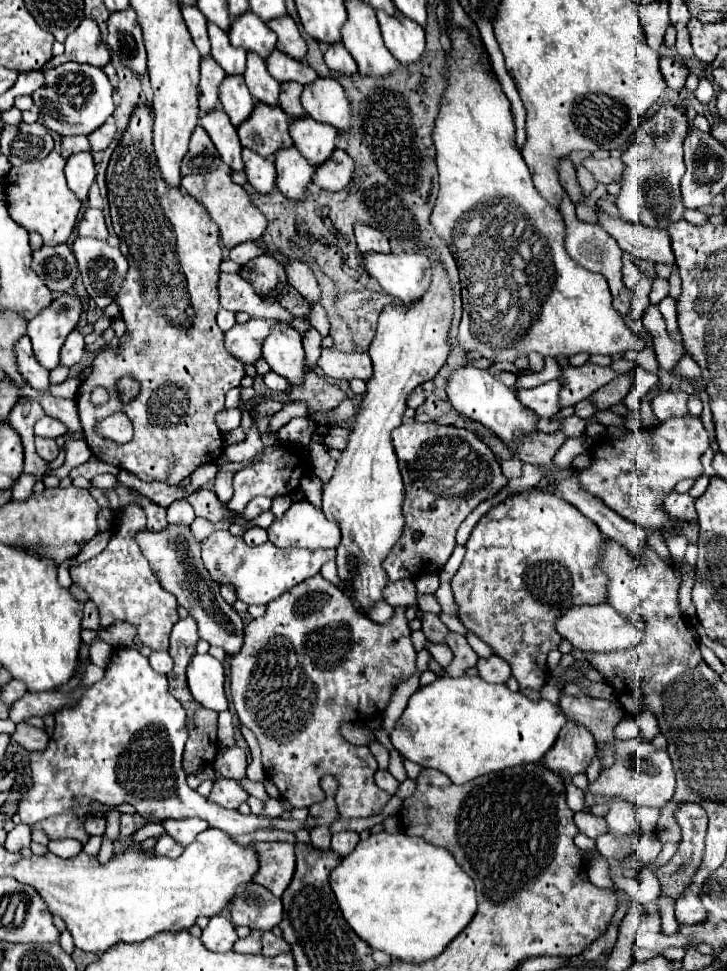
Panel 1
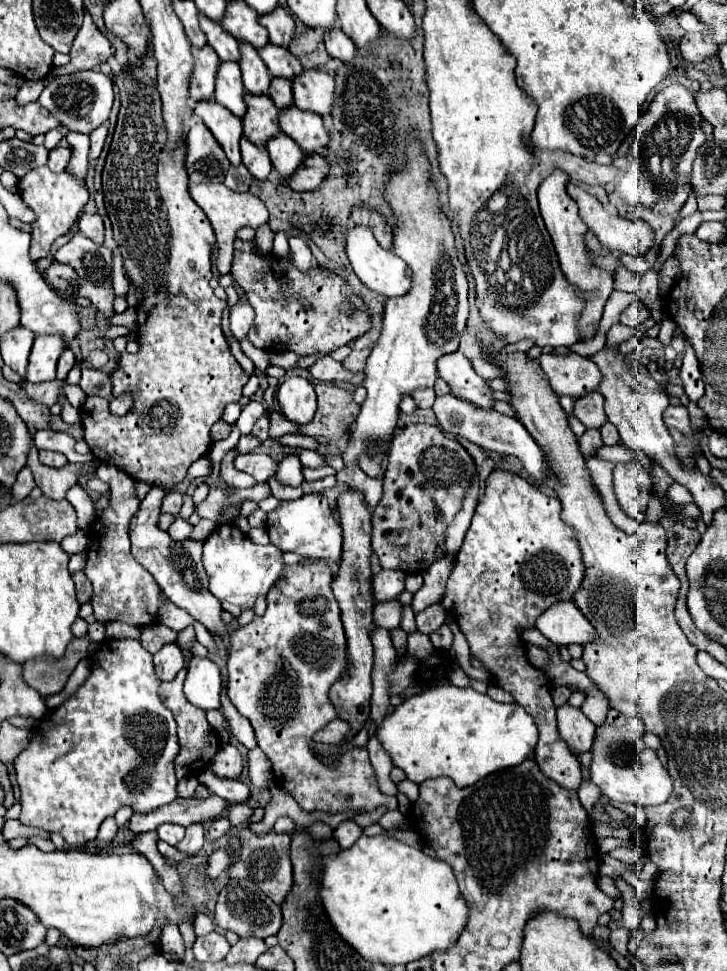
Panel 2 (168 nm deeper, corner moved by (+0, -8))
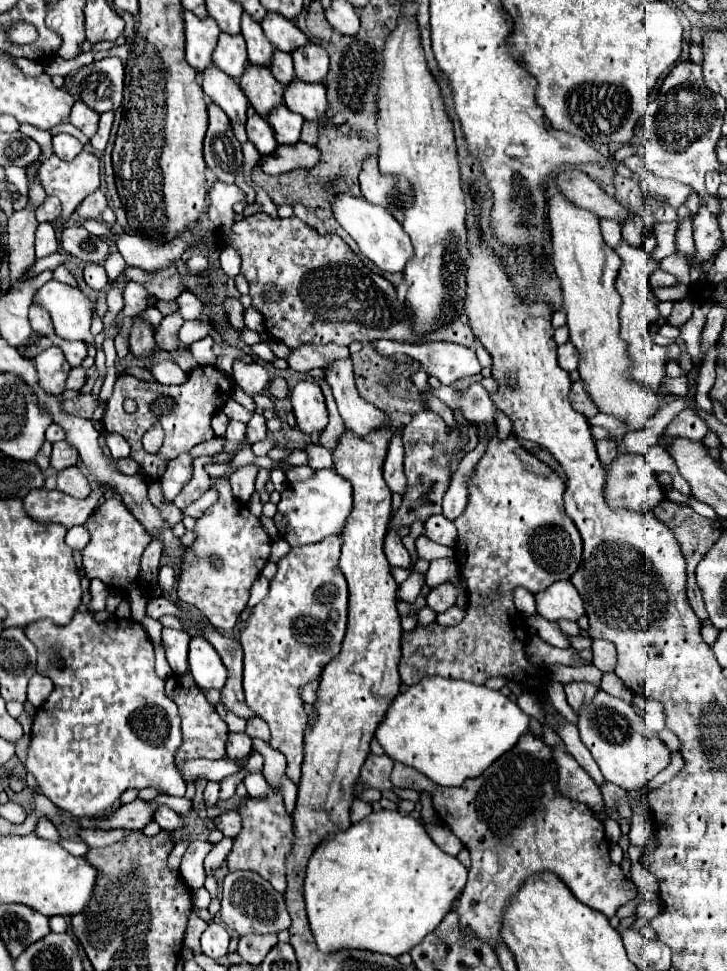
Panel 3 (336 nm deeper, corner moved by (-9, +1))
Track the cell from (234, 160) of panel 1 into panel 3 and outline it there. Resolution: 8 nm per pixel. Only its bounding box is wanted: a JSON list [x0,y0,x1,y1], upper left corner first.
[201,63,249,143]

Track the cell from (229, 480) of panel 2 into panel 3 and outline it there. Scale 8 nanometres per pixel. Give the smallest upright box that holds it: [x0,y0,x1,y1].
[225,421,245,443]

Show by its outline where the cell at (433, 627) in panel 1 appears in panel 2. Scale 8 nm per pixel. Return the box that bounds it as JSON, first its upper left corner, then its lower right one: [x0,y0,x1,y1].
[416,604,446,636]

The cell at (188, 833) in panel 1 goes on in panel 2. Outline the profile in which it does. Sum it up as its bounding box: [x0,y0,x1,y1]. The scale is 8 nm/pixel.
[156,824,184,844]

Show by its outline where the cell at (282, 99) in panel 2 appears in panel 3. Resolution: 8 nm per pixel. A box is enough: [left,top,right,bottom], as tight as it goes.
[271,49,295,83]

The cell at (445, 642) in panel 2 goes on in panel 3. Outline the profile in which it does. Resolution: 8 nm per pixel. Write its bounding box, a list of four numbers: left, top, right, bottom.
[437,607,465,627]

